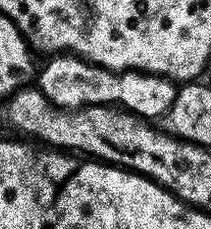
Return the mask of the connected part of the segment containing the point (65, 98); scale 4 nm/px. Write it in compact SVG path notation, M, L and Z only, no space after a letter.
M56 54L45 60L48 61L40 72L38 87L40 92L46 94L46 98L50 98L50 102L54 102L59 108L111 104L152 122L163 118L170 106L174 106L177 85L165 76L155 76L149 72L112 72L109 68L92 64L81 56L71 54Z

